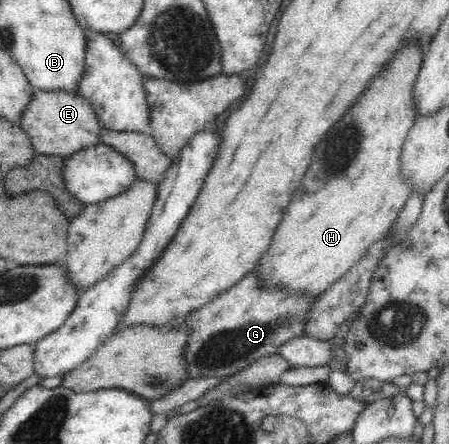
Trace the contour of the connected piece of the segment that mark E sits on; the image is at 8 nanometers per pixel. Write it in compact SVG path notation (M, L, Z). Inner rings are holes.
M33 89L31 99L20 117L22 130L29 136L35 155L68 158L75 152L100 142L100 125L91 102L75 92Z

